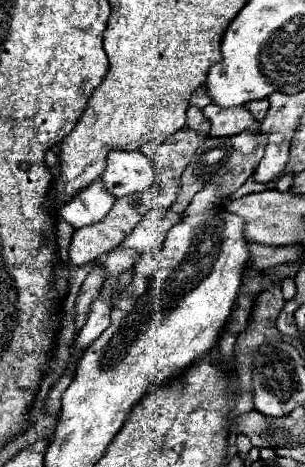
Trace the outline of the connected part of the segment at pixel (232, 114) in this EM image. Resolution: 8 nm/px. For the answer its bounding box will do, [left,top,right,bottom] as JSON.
[204,106,258,138]

